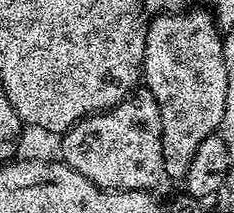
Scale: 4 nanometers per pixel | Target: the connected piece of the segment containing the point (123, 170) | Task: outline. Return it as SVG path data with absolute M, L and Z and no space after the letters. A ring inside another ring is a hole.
M136 89L113 109L101 114L90 114L76 122L62 135L62 161L73 167L85 180L97 184L101 190L154 191L159 181L164 181L163 133L161 108L153 100L153 92Z

